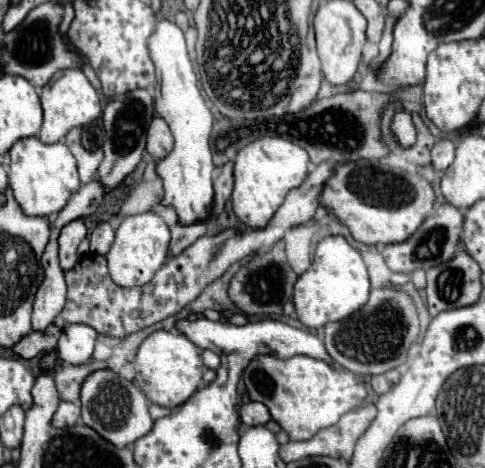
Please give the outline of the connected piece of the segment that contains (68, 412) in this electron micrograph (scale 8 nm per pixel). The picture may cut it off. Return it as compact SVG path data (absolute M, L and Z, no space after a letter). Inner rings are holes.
M60 402L56 414L52 416L52 426L68 428L74 426L78 420L80 420L80 406L72 402Z

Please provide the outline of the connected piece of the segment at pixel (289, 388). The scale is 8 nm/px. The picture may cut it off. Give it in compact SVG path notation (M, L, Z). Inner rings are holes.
M260 354L242 372L246 392L252 402L262 402L272 420L292 440L310 440L318 430L340 420L342 414L354 410L366 398L366 388L356 382L356 376L342 366L330 366L310 356L292 356L280 360L272 354Z

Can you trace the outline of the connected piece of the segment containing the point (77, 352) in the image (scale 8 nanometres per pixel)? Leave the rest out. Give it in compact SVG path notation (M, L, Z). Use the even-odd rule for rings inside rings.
M72 324L62 330L58 340L58 356L68 364L84 364L92 358L96 344L96 330L86 324Z

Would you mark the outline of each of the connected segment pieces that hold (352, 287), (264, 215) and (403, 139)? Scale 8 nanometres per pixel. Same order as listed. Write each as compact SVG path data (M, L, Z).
M328 236L318 242L310 270L306 270L296 280L294 308L298 320L306 328L318 330L328 322L338 322L342 318L348 318L352 312L360 310L366 304L368 294L370 282L360 252L352 248L342 236Z
M264 136L244 146L234 160L234 187L230 197L234 214L250 228L264 228L280 208L286 194L300 186L308 174L308 152L284 138Z
M396 110L394 112L390 130L392 130L392 136L398 140L398 144L402 148L410 148L416 142L416 126L412 122L410 112L406 112L406 110Z

